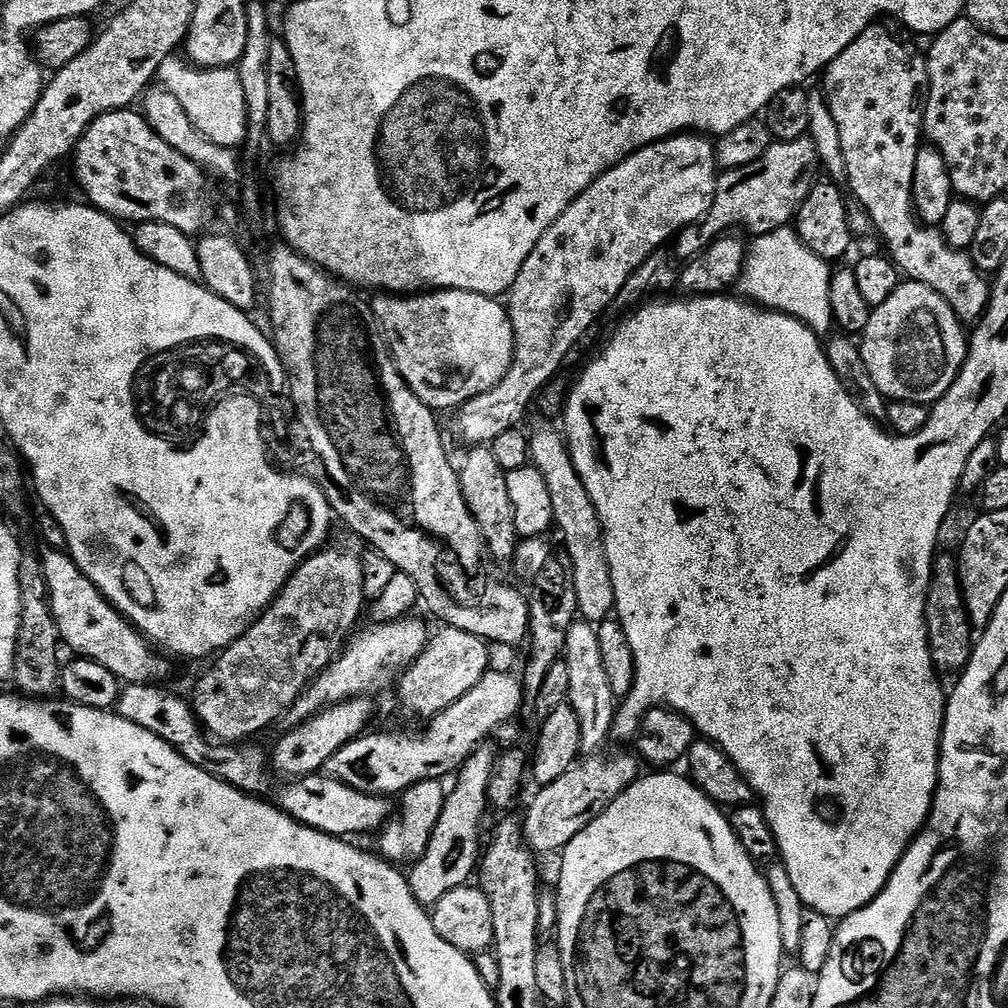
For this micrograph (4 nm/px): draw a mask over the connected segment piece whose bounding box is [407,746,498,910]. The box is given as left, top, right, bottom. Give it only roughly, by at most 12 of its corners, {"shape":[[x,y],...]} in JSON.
{"shape":[[477,748],[444,797],[408,885],[429,910],[467,885],[498,752]]}

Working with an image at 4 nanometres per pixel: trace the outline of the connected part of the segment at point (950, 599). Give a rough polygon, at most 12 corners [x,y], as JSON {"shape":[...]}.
{"shape":[[937,555],[928,641],[941,673],[972,660],[974,627],[955,555]]}

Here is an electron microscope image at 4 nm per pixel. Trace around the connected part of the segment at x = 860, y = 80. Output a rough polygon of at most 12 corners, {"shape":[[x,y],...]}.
{"shape":[[872,24],[822,73],[846,184],[961,322],[993,285],[912,204],[928,62]]}

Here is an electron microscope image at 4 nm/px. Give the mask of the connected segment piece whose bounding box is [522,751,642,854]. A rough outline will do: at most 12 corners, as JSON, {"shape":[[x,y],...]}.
{"shape":[[639,755],[581,759],[522,818],[533,853],[559,853],[635,780]]}

